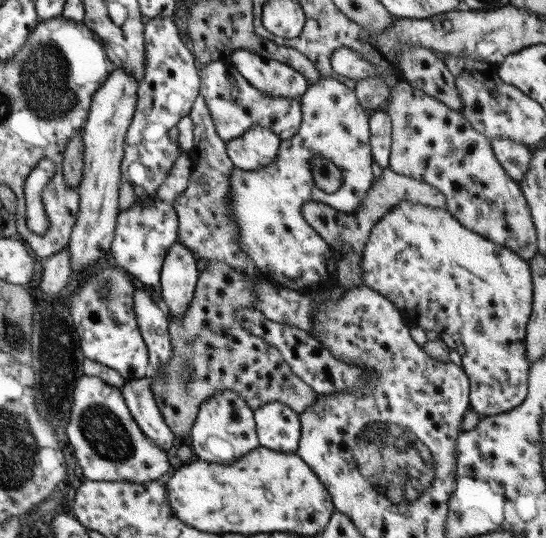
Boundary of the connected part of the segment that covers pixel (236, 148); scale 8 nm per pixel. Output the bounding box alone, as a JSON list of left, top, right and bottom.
[224,125,280,171]

